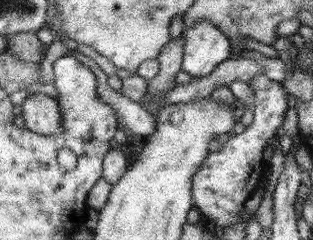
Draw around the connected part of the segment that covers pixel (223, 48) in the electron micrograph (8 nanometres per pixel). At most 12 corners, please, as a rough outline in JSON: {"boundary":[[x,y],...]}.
{"boundary":[[196,20],[187,32],[183,71],[208,76],[228,58],[230,42]]}

